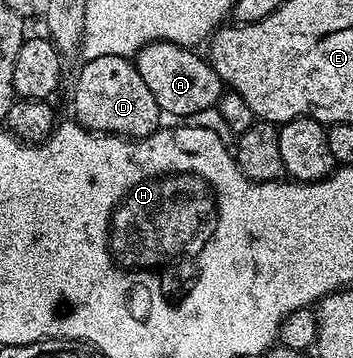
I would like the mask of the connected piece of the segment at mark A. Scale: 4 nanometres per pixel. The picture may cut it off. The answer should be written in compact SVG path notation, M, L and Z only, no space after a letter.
M161 39L156 43L146 44L136 52L134 62L138 73L142 73L142 81L146 81L150 93L154 93L154 101L158 101L165 116L187 117L219 104L220 96L226 90L226 84L220 74L212 68L211 62L203 54L202 56L196 54L200 53Z

